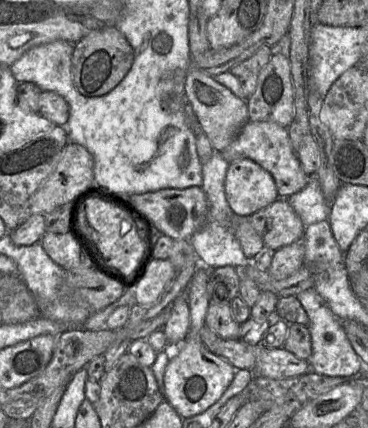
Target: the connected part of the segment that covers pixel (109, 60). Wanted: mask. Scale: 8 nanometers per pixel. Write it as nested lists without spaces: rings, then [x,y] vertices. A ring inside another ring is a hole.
[[[116,27],[95,30],[74,45],[72,78],[79,93],[87,97],[109,94],[124,79],[132,67],[134,50]]]

